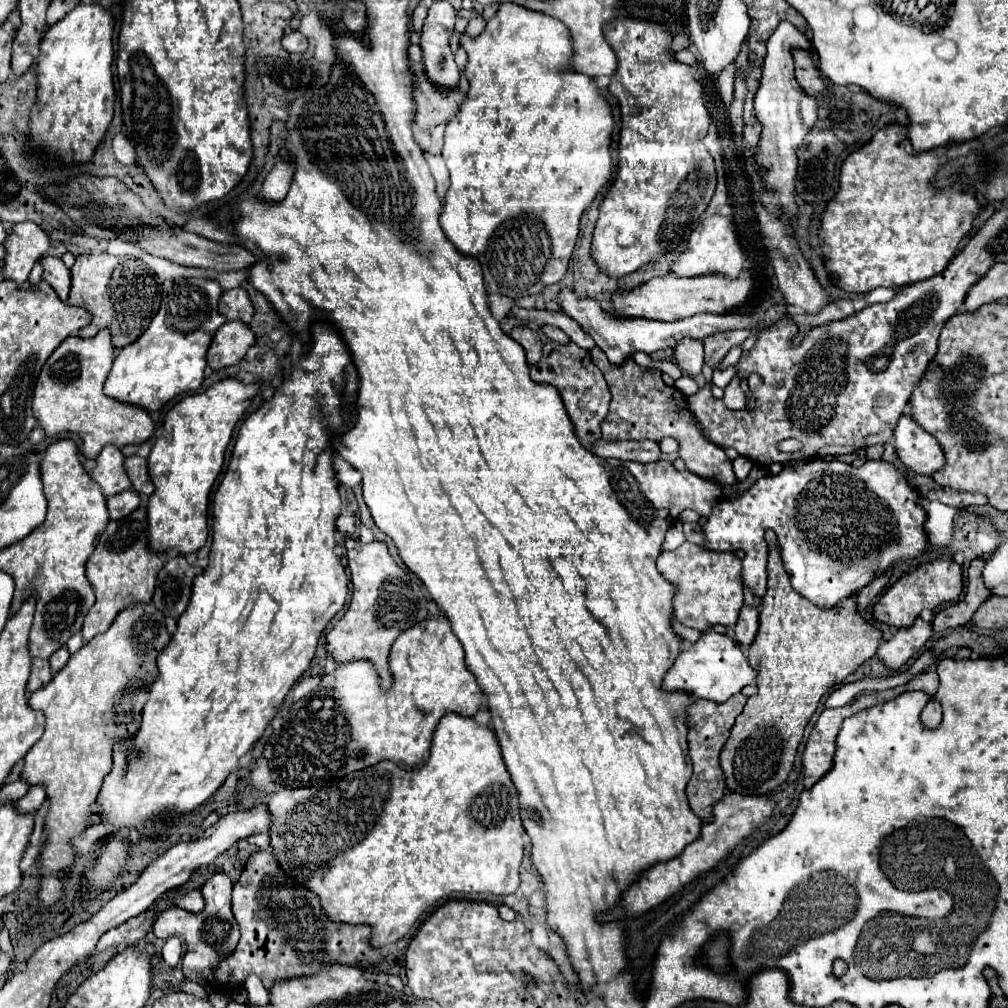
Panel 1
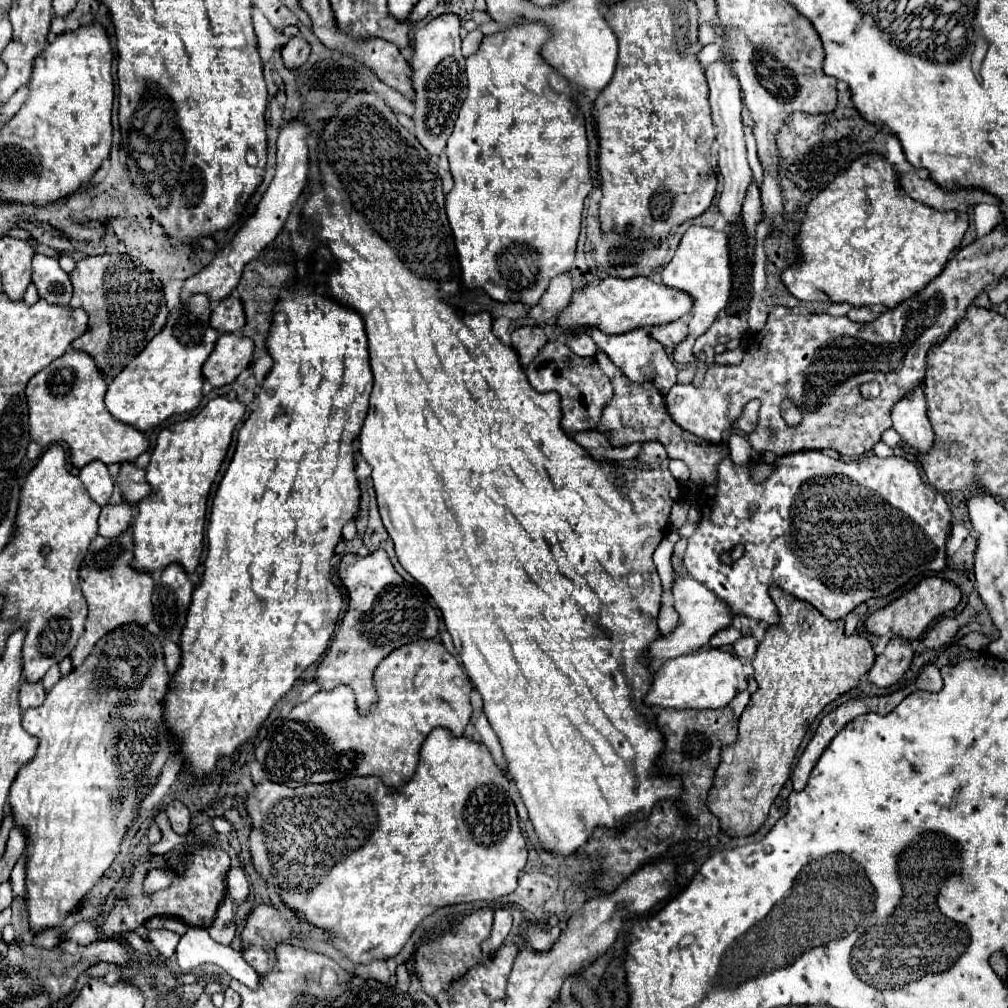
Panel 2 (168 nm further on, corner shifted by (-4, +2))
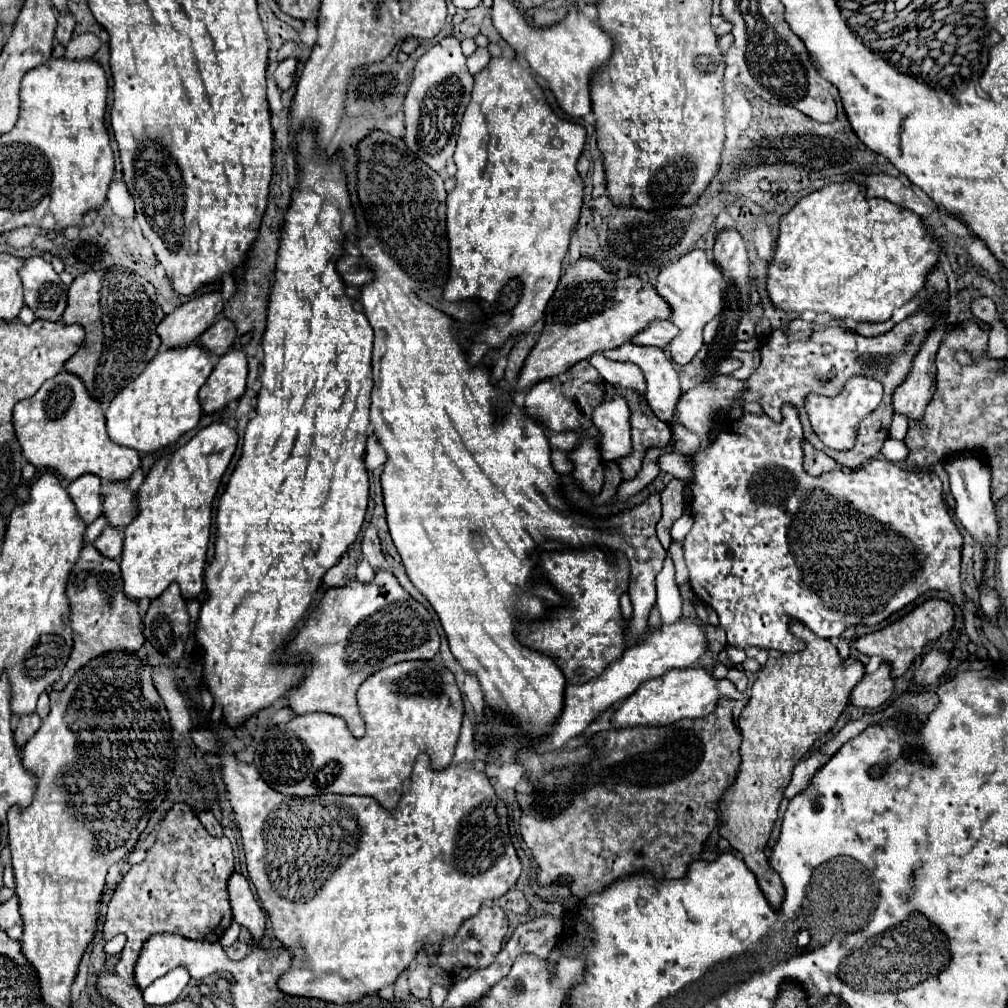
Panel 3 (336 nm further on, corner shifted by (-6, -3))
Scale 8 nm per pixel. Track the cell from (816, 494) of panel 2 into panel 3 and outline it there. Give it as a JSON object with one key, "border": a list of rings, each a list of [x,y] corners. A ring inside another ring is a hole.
{"border":[[[786,404],[782,408],[782,414],[782,423],[778,425],[770,417],[766,417],[766,413],[762,413],[762,415],[744,413],[740,421],[736,421],[728,429],[724,429],[712,445],[708,445],[692,459],[694,468],[692,517],[694,517],[694,525],[692,525],[692,531],[686,535],[686,541],[684,541],[684,559],[686,559],[686,567],[690,571],[692,591],[696,593],[698,601],[710,605],[718,613],[720,627],[726,631],[726,637],[728,637],[728,645],[738,647],[738,649],[758,647],[758,649],[768,649],[768,651],[774,649],[774,651],[782,651],[782,653],[796,653],[796,651],[804,649],[804,641],[800,641],[798,637],[794,637],[790,633],[790,621],[804,623],[818,637],[834,639],[834,637],[840,637],[846,631],[846,627],[854,627],[854,625],[874,627],[874,625],[880,625],[890,615],[894,615],[902,607],[910,605],[912,601],[916,601],[920,595],[924,595],[928,591],[946,591],[946,593],[950,593],[954,597],[956,605],[960,607],[960,611],[962,611],[962,615],[966,619],[964,627],[968,629],[970,639],[974,643],[978,643],[978,645],[984,645],[992,659],[998,659],[1000,657],[998,649],[992,643],[988,643],[988,639],[982,633],[982,621],[978,619],[976,605],[962,593],[962,587],[960,587],[962,585],[962,579],[960,579],[962,535],[960,535],[952,515],[948,513],[948,509],[944,505],[940,477],[934,471],[928,471],[928,469],[924,469],[924,471],[902,469],[902,467],[894,465],[894,463],[890,463],[886,459],[872,459],[864,467],[854,469],[852,473],[842,473],[840,469],[834,469],[834,471],[824,473],[820,477],[812,477],[802,469],[802,461],[804,461],[802,439],[804,439],[804,435],[802,435],[800,419],[796,415],[796,408]],[[810,491],[820,491],[826,499],[832,501],[832,507],[820,507],[820,499],[806,501]]]}

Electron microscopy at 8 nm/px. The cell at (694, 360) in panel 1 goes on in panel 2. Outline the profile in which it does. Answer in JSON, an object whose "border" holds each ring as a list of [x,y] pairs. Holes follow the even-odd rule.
{"border":[[[680,320],[670,322],[666,326],[654,326],[650,328],[650,336],[656,338],[660,344],[664,344],[664,348],[676,348],[682,340],[686,340],[688,336],[688,326],[682,324]]]}

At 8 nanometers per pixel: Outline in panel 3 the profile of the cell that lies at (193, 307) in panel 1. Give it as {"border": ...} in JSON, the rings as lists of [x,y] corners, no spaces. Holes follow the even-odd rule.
{"border":[[[192,343],[188,347],[180,349],[164,349],[160,351],[140,377],[136,377],[128,387],[124,387],[110,403],[106,411],[108,421],[108,437],[122,447],[130,447],[140,453],[156,453],[168,445],[174,445],[184,433],[192,431],[198,425],[198,419],[202,415],[200,403],[198,403],[198,391],[206,383],[208,375],[212,373],[212,361],[206,349],[200,349],[198,343]]]}

